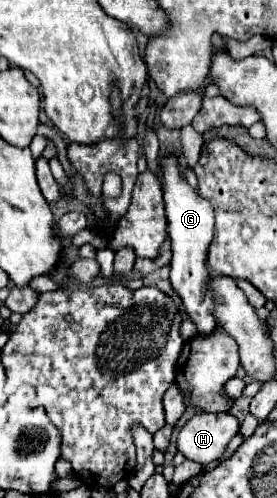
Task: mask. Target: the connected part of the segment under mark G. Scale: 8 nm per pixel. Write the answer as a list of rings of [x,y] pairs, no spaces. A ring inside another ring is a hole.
[[[174,157],[164,159],[164,203],[166,203],[166,217],[168,229],[172,239],[172,263],[170,263],[170,285],[182,299],[188,319],[196,325],[198,335],[210,335],[214,331],[214,299],[206,289],[206,279],[210,271],[206,267],[206,251],[212,241],[214,229],[214,213],[212,205],[202,199],[194,187],[180,177],[178,165]]]

